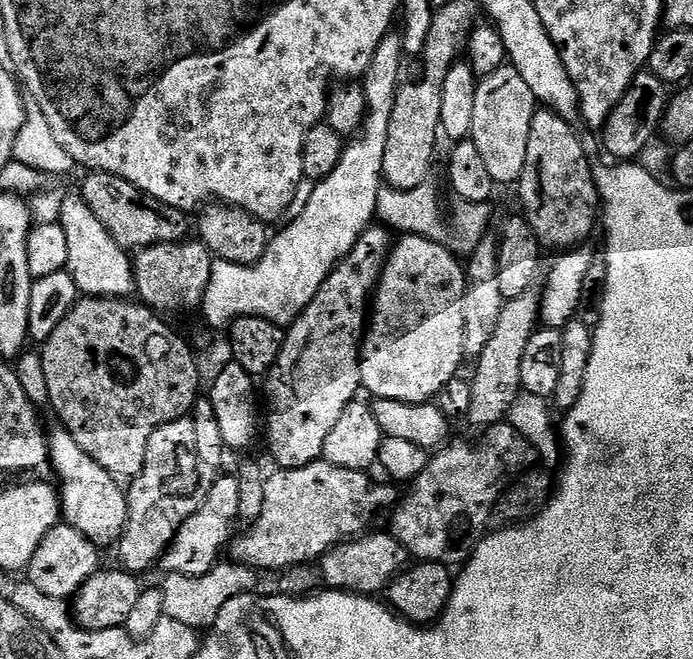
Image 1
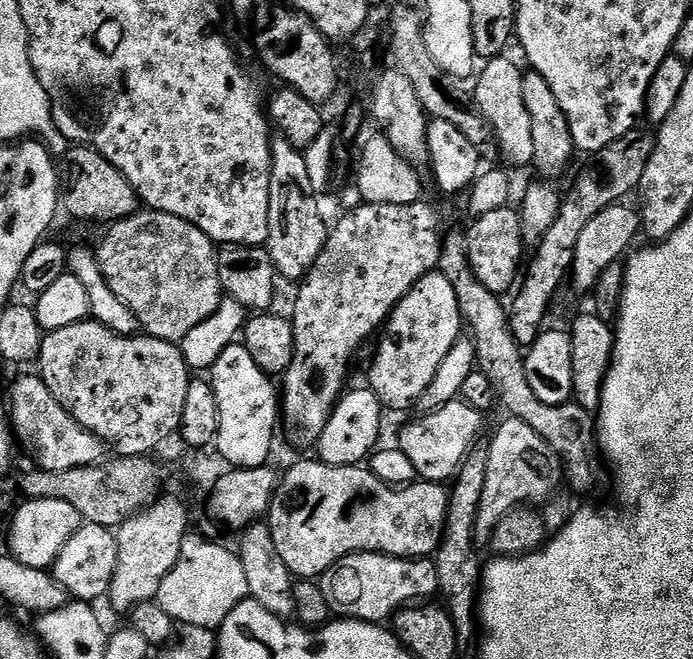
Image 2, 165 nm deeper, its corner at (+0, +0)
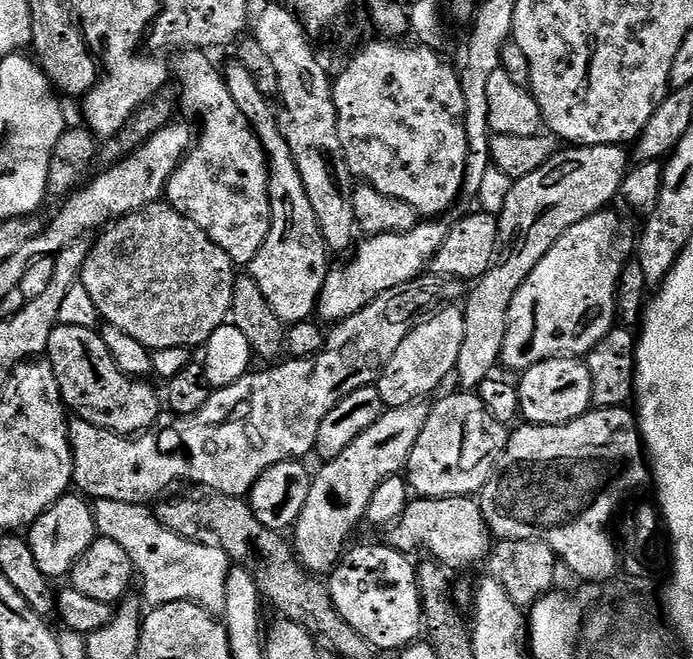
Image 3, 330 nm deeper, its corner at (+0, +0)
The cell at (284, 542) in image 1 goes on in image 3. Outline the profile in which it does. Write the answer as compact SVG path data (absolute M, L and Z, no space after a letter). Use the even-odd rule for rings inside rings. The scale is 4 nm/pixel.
M455 496L441 500L413 499L406 506L404 515L386 537L387 543L399 552L413 554L425 548L431 559L444 565L445 569L468 568L471 564L483 565L492 551L494 537L480 509L479 499L471 496Z

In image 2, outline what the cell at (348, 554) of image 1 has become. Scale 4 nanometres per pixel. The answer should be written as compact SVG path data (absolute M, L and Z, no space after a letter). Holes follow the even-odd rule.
M351 552L330 566L318 577L322 594L337 617L346 620L365 620L367 624L380 624L396 615L396 611L409 602L424 602L440 591L435 559L384 556L380 552Z

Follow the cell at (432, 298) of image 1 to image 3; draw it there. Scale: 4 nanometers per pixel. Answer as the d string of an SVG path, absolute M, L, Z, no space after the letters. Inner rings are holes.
M444 306L428 317L422 324L417 324L412 333L398 346L394 358L384 367L378 387L380 396L388 408L405 408L408 404L423 401L447 376L456 370L458 354L462 354L464 337L464 314L459 307Z

